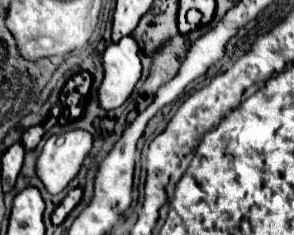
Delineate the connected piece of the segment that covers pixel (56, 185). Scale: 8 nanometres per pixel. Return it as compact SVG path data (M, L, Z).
M86 130L66 132L62 140L60 140L60 134L58 136L50 136L46 140L44 148L42 148L42 154L40 154L38 162L36 162L36 172L38 172L40 180L44 182L46 190L50 194L60 194L76 178L76 174L82 170L84 160L90 154L90 150L92 150L92 134L86 132Z

